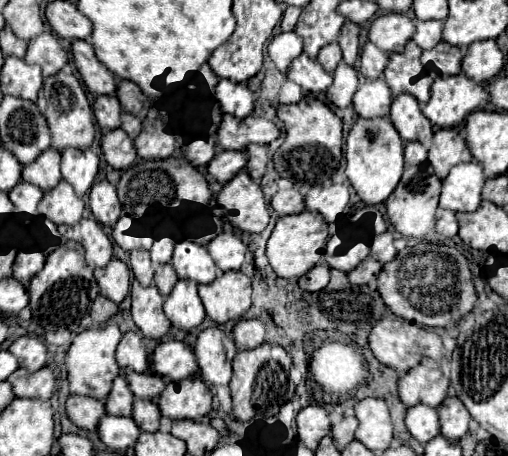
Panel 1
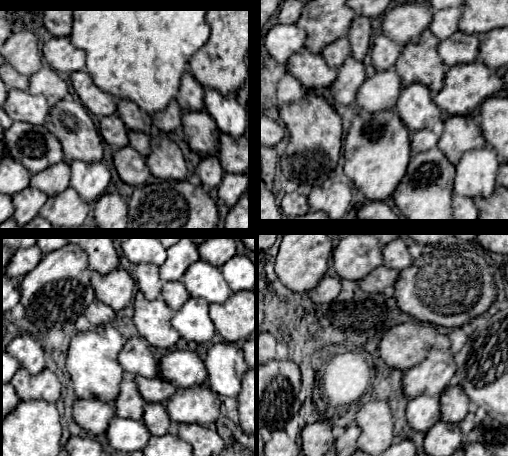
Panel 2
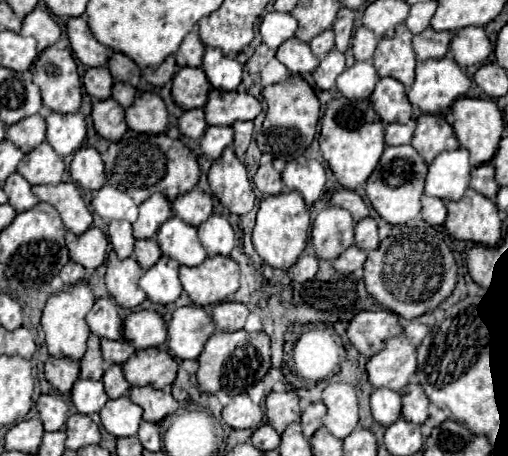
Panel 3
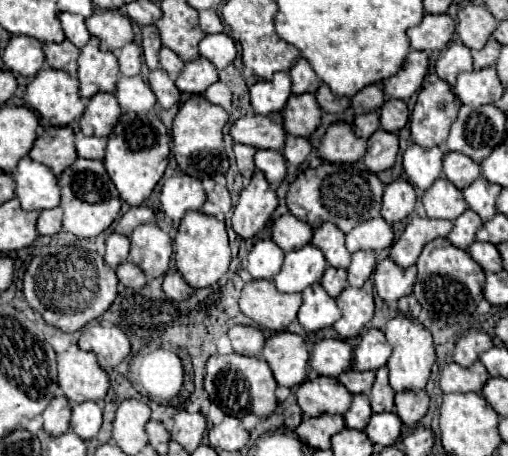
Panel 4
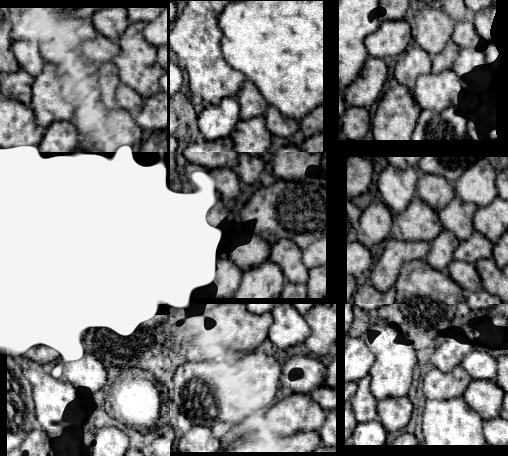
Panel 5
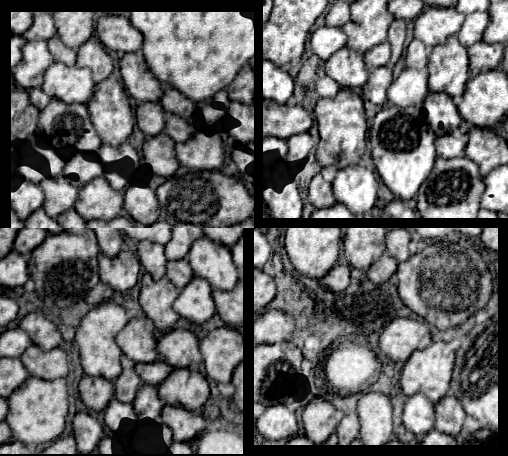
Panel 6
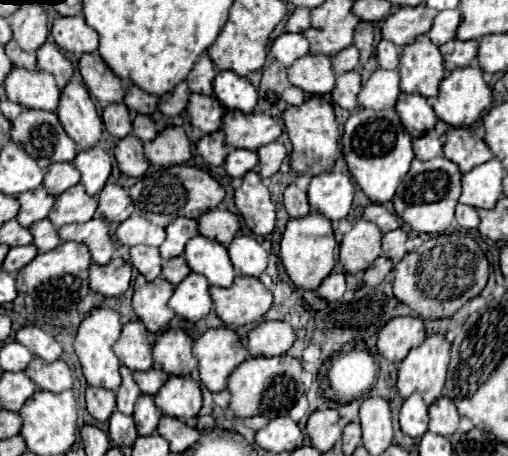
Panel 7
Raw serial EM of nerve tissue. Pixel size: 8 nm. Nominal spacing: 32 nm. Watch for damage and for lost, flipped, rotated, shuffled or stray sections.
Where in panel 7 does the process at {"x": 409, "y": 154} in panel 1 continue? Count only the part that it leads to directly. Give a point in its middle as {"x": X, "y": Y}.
{"x": 428, "y": 147}

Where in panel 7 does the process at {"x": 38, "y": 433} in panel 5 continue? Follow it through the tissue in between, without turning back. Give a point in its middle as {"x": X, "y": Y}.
{"x": 443, "y": 417}

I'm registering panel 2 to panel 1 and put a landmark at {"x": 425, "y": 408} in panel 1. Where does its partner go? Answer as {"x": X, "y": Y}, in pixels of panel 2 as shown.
{"x": 425, "y": 399}

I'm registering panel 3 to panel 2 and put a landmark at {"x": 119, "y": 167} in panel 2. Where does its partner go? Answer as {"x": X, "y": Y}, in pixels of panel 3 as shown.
{"x": 95, "y": 121}

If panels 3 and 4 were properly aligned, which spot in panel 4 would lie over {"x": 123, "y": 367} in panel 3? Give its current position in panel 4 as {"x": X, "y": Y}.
{"x": 351, "y": 397}

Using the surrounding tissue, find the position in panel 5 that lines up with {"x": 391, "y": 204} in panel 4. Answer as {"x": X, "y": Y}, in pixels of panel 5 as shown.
{"x": 368, "y": 228}

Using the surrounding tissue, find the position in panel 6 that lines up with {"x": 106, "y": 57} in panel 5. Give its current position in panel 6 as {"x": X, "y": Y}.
{"x": 399, "y": 14}

